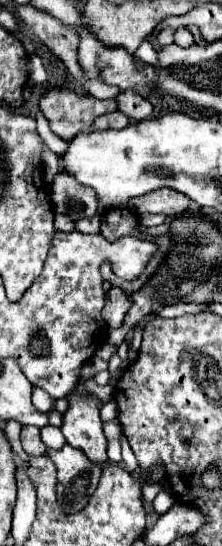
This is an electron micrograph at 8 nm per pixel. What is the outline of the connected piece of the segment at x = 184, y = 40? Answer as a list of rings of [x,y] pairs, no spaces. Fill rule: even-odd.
[[[178,28],[178,30],[176,30],[176,36],[174,36],[174,42],[176,42],[178,46],[182,46],[182,48],[188,48],[188,46],[192,46],[196,40],[194,40],[194,36],[192,36],[186,28]]]

